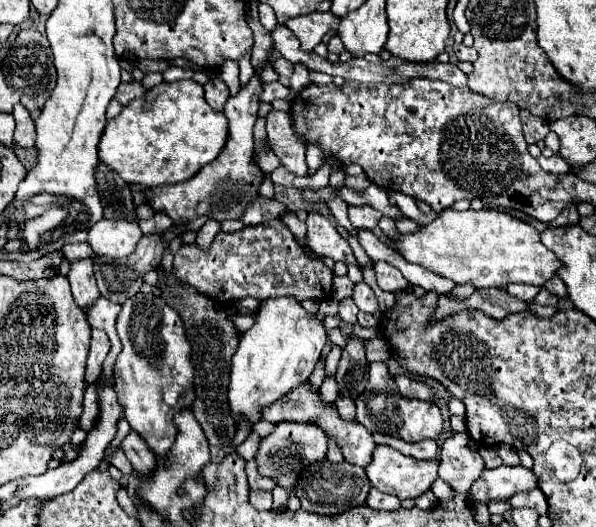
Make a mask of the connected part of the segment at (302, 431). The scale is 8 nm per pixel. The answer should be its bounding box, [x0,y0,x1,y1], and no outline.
[255,423,327,511]

